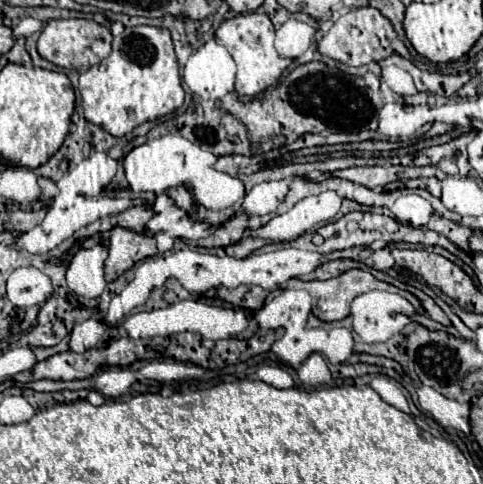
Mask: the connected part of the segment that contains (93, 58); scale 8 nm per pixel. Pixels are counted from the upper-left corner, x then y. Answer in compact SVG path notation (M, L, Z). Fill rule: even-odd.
M49 20L37 40L37 52L47 62L53 62L59 68L77 70L81 74L109 56L111 40L111 32L93 20Z

